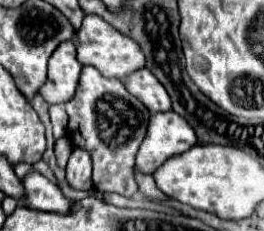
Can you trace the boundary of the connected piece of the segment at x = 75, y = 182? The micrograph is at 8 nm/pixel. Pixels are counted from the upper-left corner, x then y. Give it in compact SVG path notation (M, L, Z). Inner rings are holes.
M75 147L69 163L67 163L67 183L75 189L83 189L89 191L93 189L93 181L91 181L91 155L87 149Z

